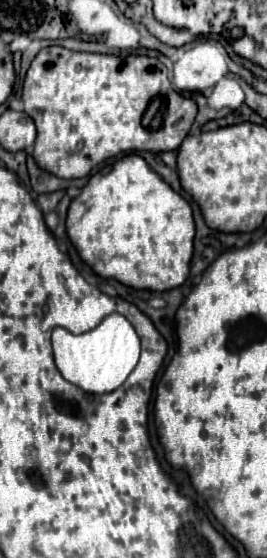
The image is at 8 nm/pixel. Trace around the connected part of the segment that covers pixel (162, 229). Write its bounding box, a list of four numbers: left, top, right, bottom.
[66,154,194,292]

